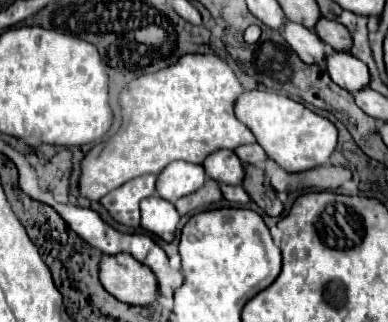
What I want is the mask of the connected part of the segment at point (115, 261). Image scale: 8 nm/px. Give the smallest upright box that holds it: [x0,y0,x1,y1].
[98,254,158,306]

